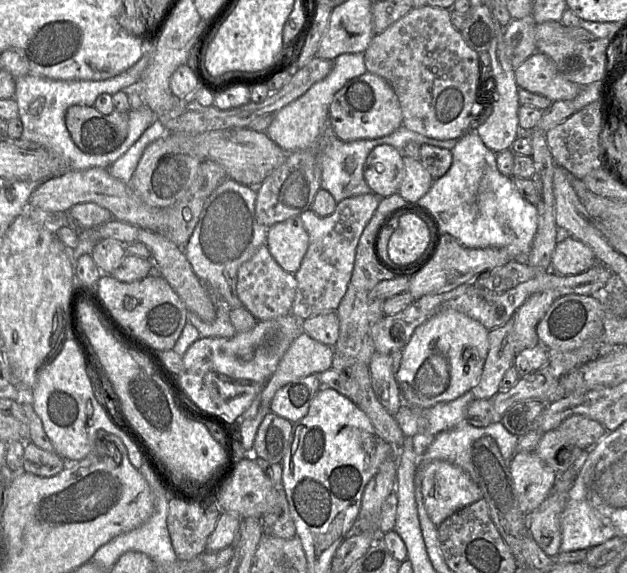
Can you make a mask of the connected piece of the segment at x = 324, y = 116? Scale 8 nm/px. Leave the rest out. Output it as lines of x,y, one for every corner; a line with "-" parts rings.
344,53
336,57
332,63
332,70
324,79
313,84
302,96
274,114
265,132
287,153
307,149
322,152
321,188
327,190
339,203
343,199
372,192
364,179
363,167
367,156
382,137
348,142
337,137
331,126
329,106
334,95
347,81
365,74
367,69
364,53

